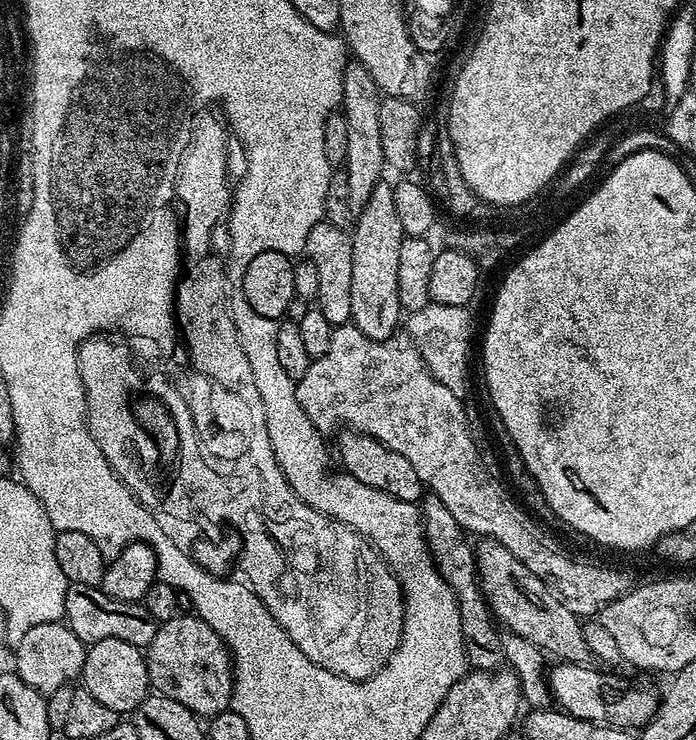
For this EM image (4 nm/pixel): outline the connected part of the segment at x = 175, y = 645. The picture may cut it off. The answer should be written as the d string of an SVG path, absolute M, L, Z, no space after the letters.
M177 614L173 620L163 621L163 623L157 627L154 638L149 642L146 649L149 682L151 687L155 689L159 695L165 696L166 698L174 698L174 702L182 702L182 706L189 708L190 711L196 715L196 717L211 718L213 716L217 716L217 714L220 712L229 711L230 705L232 703L232 658L228 650L228 645L224 643L223 638L218 635L218 633L216 633L216 631L214 631L212 627L208 625L205 620L203 620L202 617L195 614L187 615L188 616L184 616L184 614Z

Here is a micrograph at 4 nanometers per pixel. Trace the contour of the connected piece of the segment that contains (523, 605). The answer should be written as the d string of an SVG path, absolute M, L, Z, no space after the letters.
M483 537L474 548L476 554L477 579L493 617L507 630L526 638L549 655L554 654L565 663L588 666L594 657L586 644L583 623L548 588L536 574L531 573L515 558L506 546L493 539Z

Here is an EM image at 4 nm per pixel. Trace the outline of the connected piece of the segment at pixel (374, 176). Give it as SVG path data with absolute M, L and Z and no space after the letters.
M349 62L344 67L342 90L342 115L346 118L346 158L342 171L346 174L346 186L350 190L350 206L353 213L359 214L366 206L374 186L385 179L386 163L382 150L381 123L378 122L382 93L374 78L370 78L370 70L357 62Z

